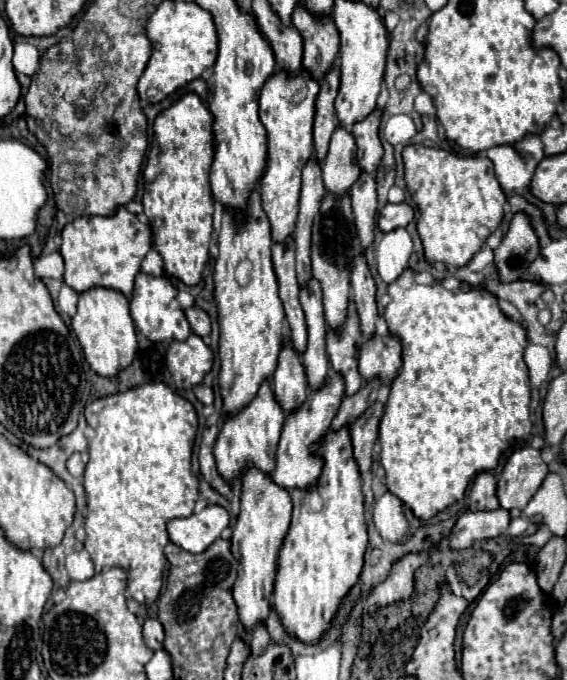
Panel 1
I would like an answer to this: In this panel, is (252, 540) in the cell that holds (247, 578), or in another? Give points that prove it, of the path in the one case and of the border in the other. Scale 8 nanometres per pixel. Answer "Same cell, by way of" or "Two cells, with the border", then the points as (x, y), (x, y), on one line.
Same cell, by way of (250, 559)

